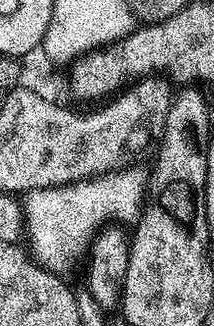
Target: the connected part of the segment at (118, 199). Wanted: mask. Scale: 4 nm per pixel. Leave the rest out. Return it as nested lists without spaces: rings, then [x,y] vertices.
[[[127,167],[88,181],[78,181],[75,185],[35,189],[25,194],[24,233],[33,256],[41,264],[53,266],[53,261],[65,259],[69,245],[85,246],[107,221],[133,222],[144,204],[144,177],[136,170]]]

